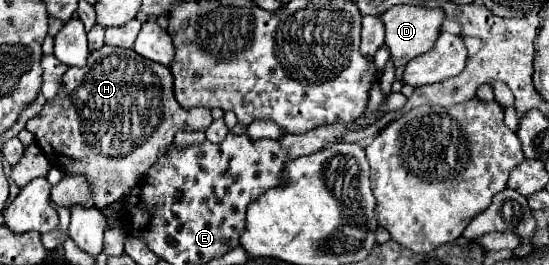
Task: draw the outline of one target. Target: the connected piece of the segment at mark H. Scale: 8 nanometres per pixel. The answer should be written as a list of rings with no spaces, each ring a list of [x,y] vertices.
[[[104,45],[100,51],[88,55],[88,63],[84,67],[72,67],[64,73],[56,99],[48,101],[40,117],[30,119],[26,129],[34,135],[38,147],[54,167],[62,169],[66,175],[82,175],[90,183],[94,205],[104,209],[124,197],[124,191],[128,191],[128,187],[132,187],[132,183],[136,183],[152,163],[156,163],[158,155],[174,141],[176,131],[204,131],[212,123],[210,109],[184,109],[176,101],[172,85],[174,77],[170,67],[144,59],[132,49]]]

